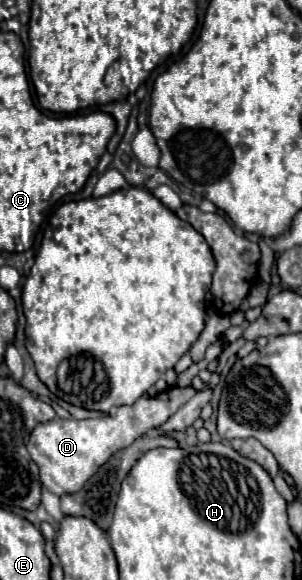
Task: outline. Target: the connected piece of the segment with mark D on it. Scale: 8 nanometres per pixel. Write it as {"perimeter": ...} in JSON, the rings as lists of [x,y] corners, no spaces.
{"perimeter":[[[175,386],[153,398],[139,398],[131,406],[119,406],[117,418],[113,416],[99,416],[87,420],[59,418],[37,424],[29,436],[27,450],[31,454],[31,460],[39,466],[39,478],[43,488],[57,496],[77,492],[97,472],[97,468],[105,464],[117,450],[127,448],[141,434],[147,434],[149,430],[165,424],[167,418],[171,418],[191,396],[195,396],[195,390],[191,386],[187,388]]]}

